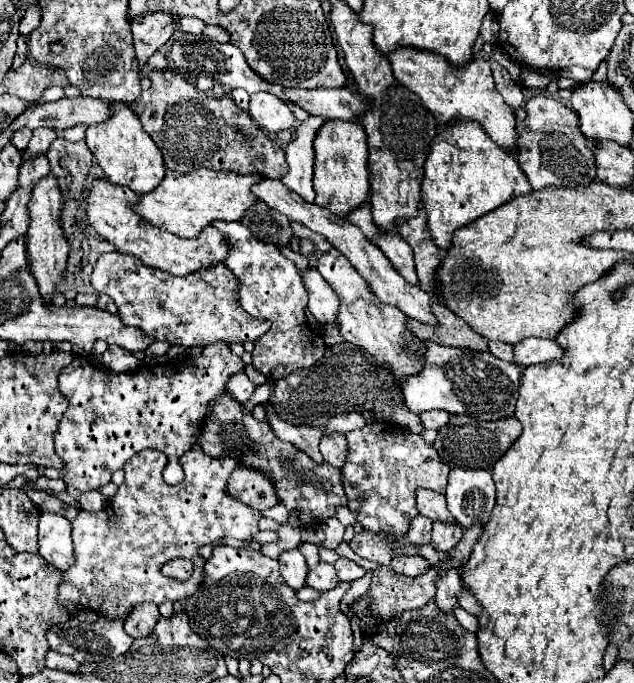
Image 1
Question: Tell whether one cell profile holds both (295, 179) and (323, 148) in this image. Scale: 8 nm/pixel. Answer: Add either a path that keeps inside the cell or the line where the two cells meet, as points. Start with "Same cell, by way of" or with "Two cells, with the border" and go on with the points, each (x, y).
Two cells, with the border (314, 203), (313, 173), (315, 154), (313, 141), (320, 126), (327, 121)

